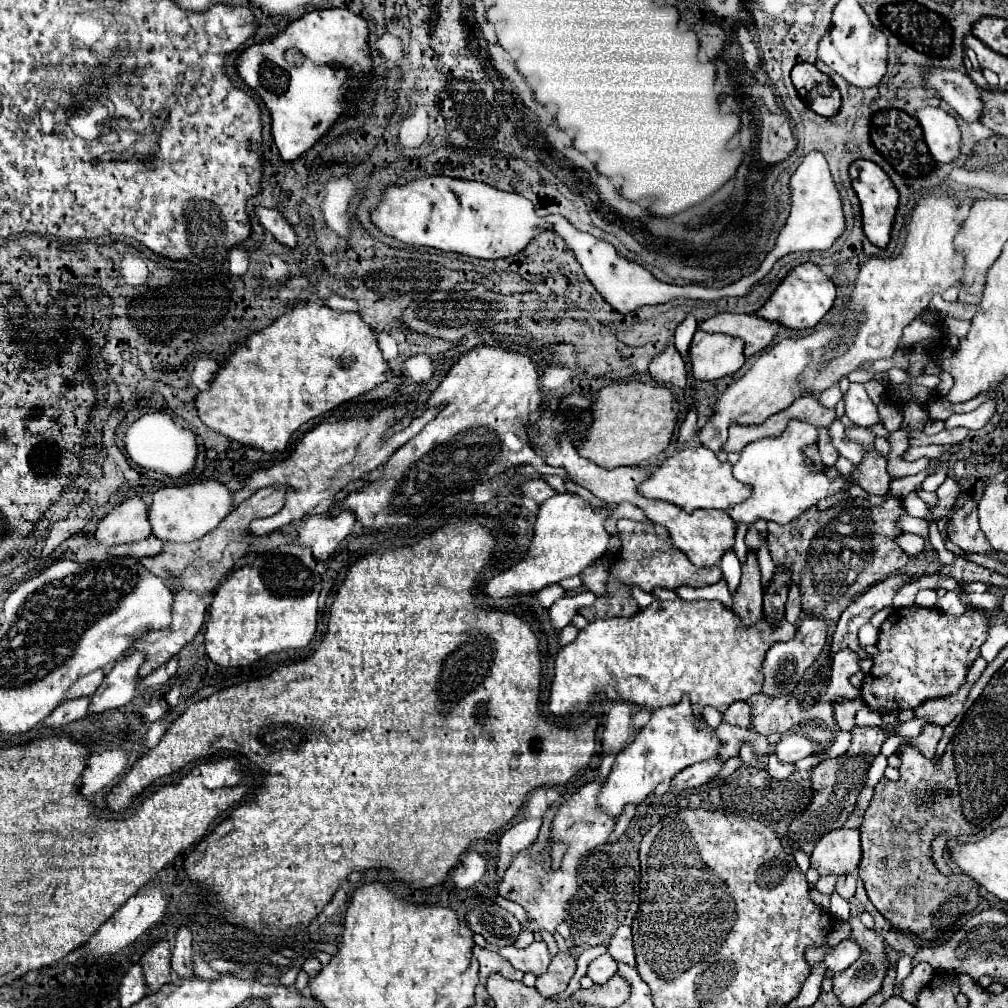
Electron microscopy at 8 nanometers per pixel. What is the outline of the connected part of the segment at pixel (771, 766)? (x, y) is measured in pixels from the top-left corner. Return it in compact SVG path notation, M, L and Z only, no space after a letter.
M771 754L771 756L767 758L767 774L769 774L773 780L783 780L783 778L787 778L793 770L795 770L793 764L779 764L779 762L775 760L775 754Z

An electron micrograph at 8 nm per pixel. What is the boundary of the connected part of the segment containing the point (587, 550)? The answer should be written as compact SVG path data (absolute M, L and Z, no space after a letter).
M555 494L539 508L533 538L525 558L521 558L515 566L503 570L501 574L493 576L485 584L483 592L491 598L509 598L515 594L539 592L549 584L561 582L563 578L577 576L583 568L591 566L607 552L609 534L603 528L607 514L609 508L597 512L577 494Z

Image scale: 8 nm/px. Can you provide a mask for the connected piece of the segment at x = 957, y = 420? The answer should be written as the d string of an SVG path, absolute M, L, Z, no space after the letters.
M991 398L991 400L983 402L979 408L975 408L973 412L969 412L969 414L953 414L945 424L947 424L947 428L965 426L969 430L979 430L991 420L991 416L995 414L995 408L997 408L997 400Z

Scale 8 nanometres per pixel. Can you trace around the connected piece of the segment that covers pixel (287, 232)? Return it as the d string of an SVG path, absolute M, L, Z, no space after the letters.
M257 208L257 216L261 220L261 226L265 230L269 230L277 242L295 248L297 246L297 236L293 226L277 212L277 210L269 210L269 208Z

